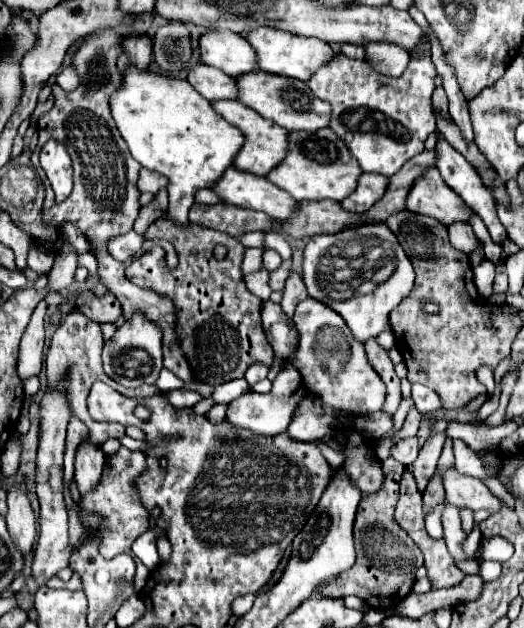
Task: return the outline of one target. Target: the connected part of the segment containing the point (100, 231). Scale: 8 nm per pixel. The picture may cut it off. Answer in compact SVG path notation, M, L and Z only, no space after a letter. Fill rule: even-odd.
M107 29L103 33L89 35L81 45L79 51L73 57L73 65L77 67L81 75L81 83L75 91L61 91L61 87L53 87L53 97L55 105L53 109L39 119L39 143L37 149L31 155L31 163L37 169L37 175L41 177L47 195L45 195L45 205L43 205L43 219L47 227L63 227L65 223L73 223L83 231L83 235L91 243L91 253L95 255L99 263L99 281L117 297L120 304L124 307L123 316L127 319L136 312L141 312L149 321L157 323L161 327L163 335L171 335L171 341L163 341L163 365L173 371L179 379L191 381L193 375L189 371L189 365L181 353L181 347L175 339L175 307L171 299L157 295L155 291L149 289L139 289L135 287L125 275L125 263L119 262L107 251L107 241L111 241L117 235L123 235L131 231L133 221L139 215L139 189L137 189L137 177L141 165L129 155L127 143L121 139L115 121L109 111L109 93L117 87L119 83L119 73L117 73L117 57L121 53L121 39L123 35L115 33L113 29ZM47 141L59 141L67 147L67 153L73 161L73 191L63 203L55 203L53 189L47 181L45 171L39 165L39 153L41 147Z

